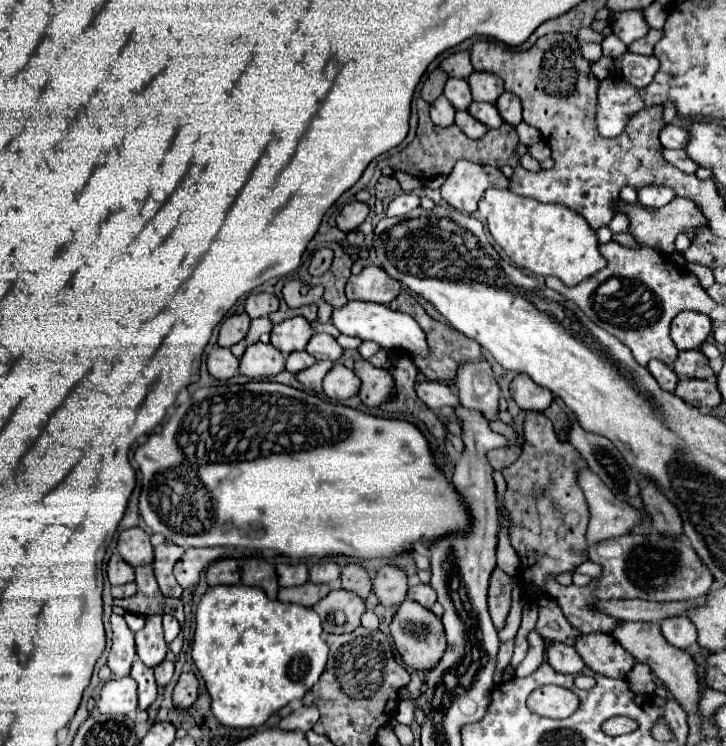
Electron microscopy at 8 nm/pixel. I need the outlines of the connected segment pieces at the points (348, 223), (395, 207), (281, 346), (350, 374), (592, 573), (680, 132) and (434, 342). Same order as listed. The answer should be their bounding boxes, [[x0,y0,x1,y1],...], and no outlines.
[[337,202,369,232],[387,192,421,216],[271,316,313,354],[323,364,361,402],[575,560,601,578],[661,124,687,148],[389,290,483,382]]

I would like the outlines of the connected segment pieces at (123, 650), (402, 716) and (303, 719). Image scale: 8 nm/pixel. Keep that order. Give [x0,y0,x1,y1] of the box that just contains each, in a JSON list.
[[107,614,137,678],[395,702,415,722],[279,706,319,730]]

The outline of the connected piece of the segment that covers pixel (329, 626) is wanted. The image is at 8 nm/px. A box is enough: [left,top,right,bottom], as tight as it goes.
[313,590,365,634]

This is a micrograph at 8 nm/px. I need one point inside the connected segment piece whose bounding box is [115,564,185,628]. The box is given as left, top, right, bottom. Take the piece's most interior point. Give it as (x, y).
(148, 600)

